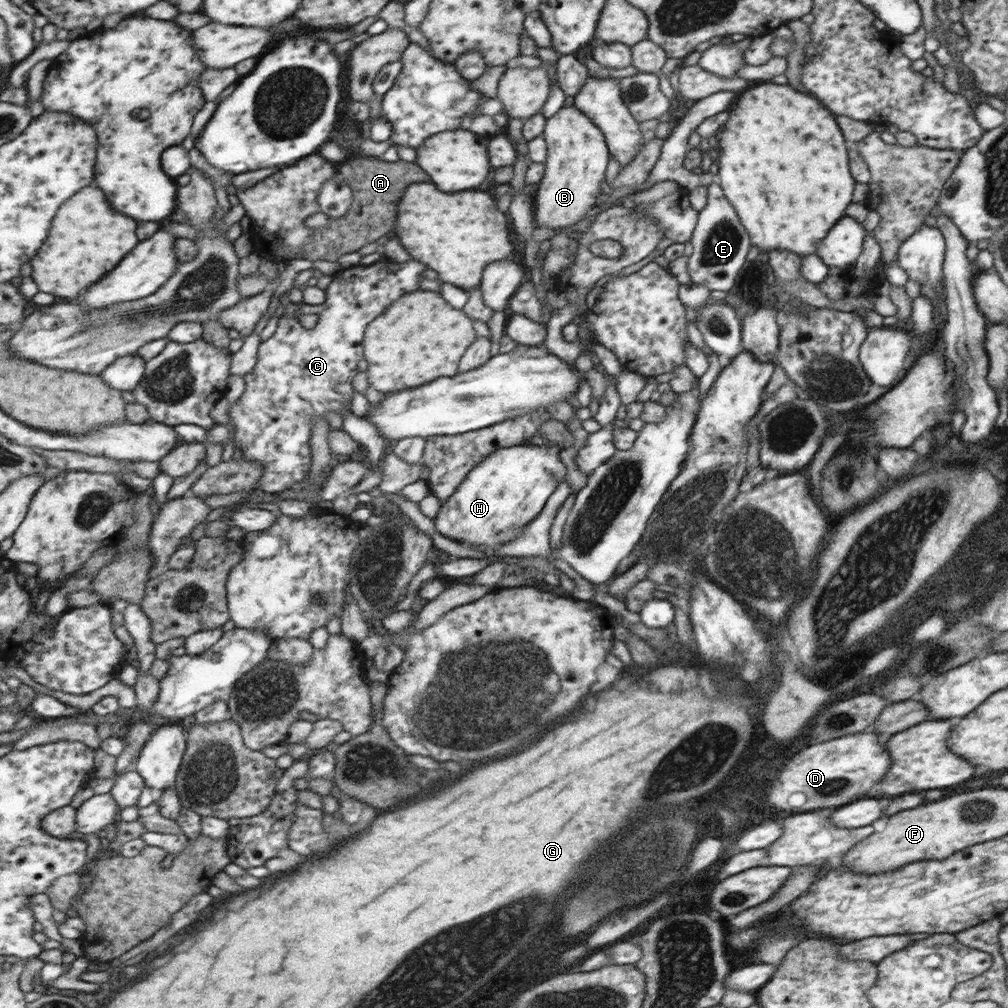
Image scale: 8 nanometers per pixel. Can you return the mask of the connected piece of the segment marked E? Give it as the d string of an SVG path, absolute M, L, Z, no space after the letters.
M715 160L708 168L708 173L713 176L713 180L709 185L706 185L707 202L699 212L695 230L689 240L693 248L687 258L686 271L691 283L703 285L710 291L727 292L734 284L739 268L743 266L750 247L750 240L747 231L740 225L734 208L723 196L716 177L717 170L717 160Z

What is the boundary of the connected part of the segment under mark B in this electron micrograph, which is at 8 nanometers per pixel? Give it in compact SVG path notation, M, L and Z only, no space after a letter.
M562 106L560 110L551 116L551 118L545 120L545 126L541 132L541 136L543 139L545 139L546 144L546 157L543 162L543 176L539 179L539 182L537 183L537 189L533 191L532 194L532 202L533 202L533 208L532 208L532 218L535 218L535 222L537 222L537 225L535 225L534 228L549 228L549 230L553 230L553 234L561 234L566 236L571 236L571 226L575 226L573 222L579 222L579 220L583 220L583 216L595 206L595 200L597 200L597 196L601 194L601 182L603 182L603 178L605 178L605 166L607 166L607 158L609 158L610 154L607 154L607 148L605 148L605 140L604 140L604 134L601 132L599 128L595 124L593 124L591 121L588 120L587 117L584 116L583 113L579 113L574 106L567 107Z

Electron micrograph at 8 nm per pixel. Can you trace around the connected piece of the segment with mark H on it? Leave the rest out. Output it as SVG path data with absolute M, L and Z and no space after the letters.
M533 444L508 447L493 452L485 461L477 464L468 472L453 495L440 506L433 520L436 531L453 541L481 546L484 552L495 552L497 548L513 540L539 515L555 488L565 482L565 476L569 476L565 460L558 456L565 449L557 444L544 446L552 447Z

